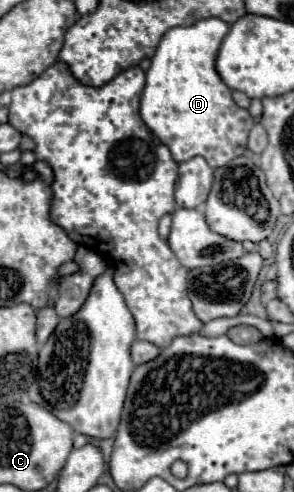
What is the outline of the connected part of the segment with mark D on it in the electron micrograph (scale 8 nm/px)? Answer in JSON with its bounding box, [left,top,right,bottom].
[140,18,254,168]

